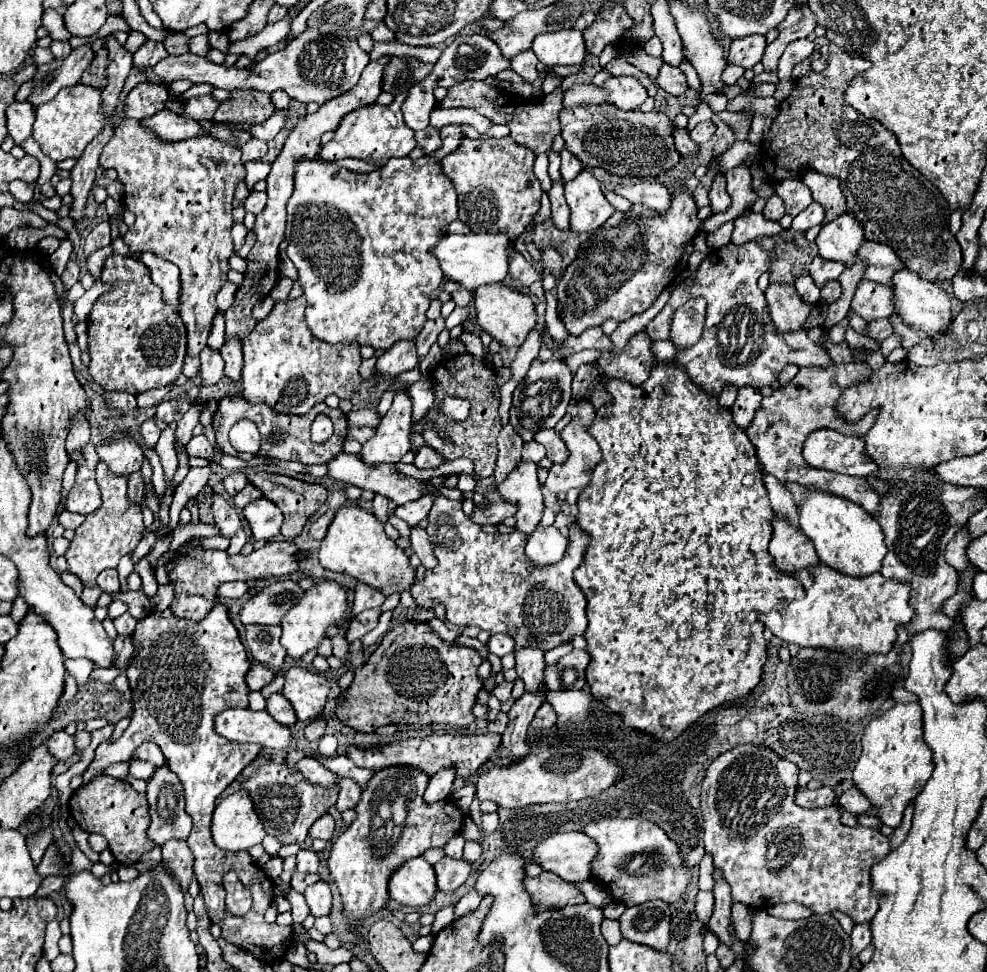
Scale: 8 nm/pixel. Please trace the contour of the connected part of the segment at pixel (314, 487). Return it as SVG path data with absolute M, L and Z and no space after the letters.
M253 472L249 474L249 482L253 486L257 486L265 498L269 498L273 504L279 506L279 510L283 512L285 516L285 522L283 522L283 528L281 528L281 534L287 536L287 538L295 538L299 536L299 532L303 530L303 526L307 524L309 516L315 514L323 502L327 500L327 488L323 484L311 484L311 482L303 482L303 480L295 480L295 478L289 478L289 476L283 476L283 474L271 474L271 472Z

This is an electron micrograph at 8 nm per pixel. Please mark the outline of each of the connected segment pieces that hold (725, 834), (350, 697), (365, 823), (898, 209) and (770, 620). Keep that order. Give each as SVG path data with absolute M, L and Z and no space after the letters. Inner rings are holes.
M743 744L743 746L737 746L725 754L721 754L717 760L711 762L711 766L707 768L707 774L703 778L703 784L701 784L701 810L703 810L703 830L705 830L705 836L703 836L703 842L705 842L705 850L713 854L713 862L725 872L725 880L729 880L731 888L733 888L733 902L743 902L747 904L749 908L771 908L779 902L799 902L807 908L811 908L815 914L833 914L833 912L843 912L847 914L855 924L863 924L867 920L871 920L877 912L877 902L873 900L871 896L871 884L869 884L869 868L883 860L885 854L889 854L889 838L883 836L879 832L879 828L865 828L865 826L845 826L841 824L841 810L837 804L833 804L831 808L813 808L813 810L807 810L807 808L801 808L801 806L795 806L793 802L793 796L795 796L795 790L797 790L797 772L799 768L777 756L773 752L773 748L769 746L763 746L763 744Z
M405 622L397 624L389 634L385 634L379 648L371 658L355 670L355 678L345 694L347 704L337 706L337 718L359 732L373 732L377 726L385 724L411 724L411 726L429 726L429 724L455 724L469 726L475 722L473 706L477 702L477 692L483 688L483 680L477 674L481 656L475 648L459 648L441 640L427 624Z
M387 768L377 772L355 806L357 820L333 844L327 866L343 896L343 916L349 924L357 924L387 908L389 878L401 864L421 856L427 848L445 846L451 836L459 834L463 814L451 800L431 806L423 804L427 782L429 778L415 768Z
M829 44L827 68L823 72L807 72L795 82L793 92L779 104L779 114L773 120L769 138L761 144L761 164L765 166L769 178L781 182L785 178L795 178L801 168L813 168L821 174L835 176L841 180L841 190L847 200L847 214L857 218L863 226L867 240L881 240L889 244L905 262L907 268L923 276L925 280L945 284L961 270L961 246L957 238L949 232L949 206L939 190L917 170L913 168L899 148L899 142L893 132L885 130L885 126L877 120L865 118L855 108L847 106L845 90L849 82L863 70L867 70L871 62L861 56L851 56Z
M817 564L797 570L795 578L803 584L805 596L801 600L787 602L779 612L759 616L765 628L769 628L777 638L795 646L833 648L837 652L845 652L847 656L855 658L857 664L861 664L859 658L863 654L889 652L897 634L895 628L915 616L913 608L909 608L909 584L887 580L881 576L881 572L855 578L827 564Z

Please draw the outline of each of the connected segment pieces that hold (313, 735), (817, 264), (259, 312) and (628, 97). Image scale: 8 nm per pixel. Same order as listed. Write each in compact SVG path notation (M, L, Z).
M315 718L315 720L311 720L311 722L307 724L307 728L305 728L305 738L307 738L309 742L321 740L321 736L325 734L325 726L327 726L325 718Z
M815 256L813 262L811 262L811 268L809 268L809 274L811 274L811 278L821 286L821 284L827 282L827 280L837 280L839 274L841 274L845 268L847 268L847 266L841 264L841 262L823 260L821 256Z
M267 296L267 298L259 300L259 302L253 306L253 318L255 318L255 320L261 320L261 318L265 318L265 316L271 312L273 304L275 304L275 302L271 300L271 296Z
M619 76L607 80L603 86L577 84L571 90L565 90L563 106L573 104L601 104L609 102L621 110L637 110L647 100L647 88L633 76Z

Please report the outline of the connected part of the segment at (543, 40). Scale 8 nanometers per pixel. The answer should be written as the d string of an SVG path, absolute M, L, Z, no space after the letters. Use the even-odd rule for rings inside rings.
M575 28L535 36L531 50L535 52L535 56L539 58L539 62L543 66L581 64L585 58L585 52L587 52L583 34Z

